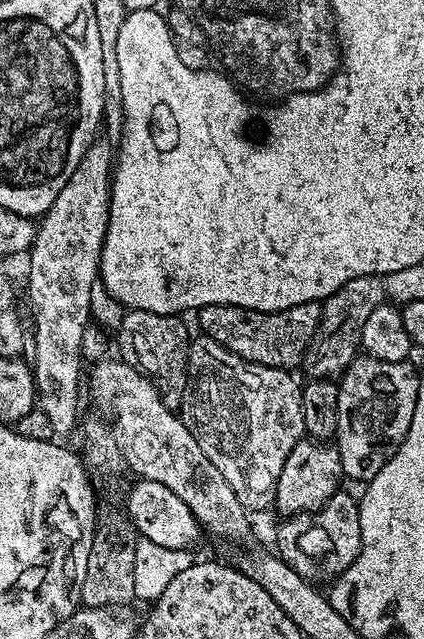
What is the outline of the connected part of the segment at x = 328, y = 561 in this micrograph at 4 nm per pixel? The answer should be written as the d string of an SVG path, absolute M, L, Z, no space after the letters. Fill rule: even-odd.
M339 490L317 512L304 512L280 521L281 529L277 532L276 555L287 566L295 569L304 580L332 581L355 562L361 553L361 509L356 499Z

